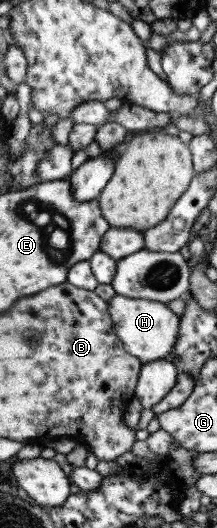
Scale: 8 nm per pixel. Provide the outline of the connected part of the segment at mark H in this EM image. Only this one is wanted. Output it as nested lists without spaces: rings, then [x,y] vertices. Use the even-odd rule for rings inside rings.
[[[116,293],[109,301],[109,312],[126,350],[140,358],[143,365],[164,359],[174,350],[180,333],[181,316],[174,314],[166,304]]]

